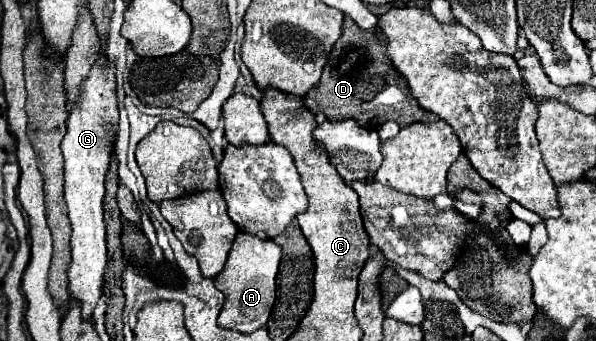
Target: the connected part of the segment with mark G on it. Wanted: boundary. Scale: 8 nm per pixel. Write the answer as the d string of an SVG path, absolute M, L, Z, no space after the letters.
M99 58L89 72L89 78L81 84L81 98L69 112L67 134L61 142L65 158L65 202L71 222L71 262L69 262L69 294L83 308L85 320L91 318L103 294L103 270L107 266L105 248L105 222L103 222L103 196L105 174L109 170L109 156L115 148L119 110L115 98L113 66L107 58Z

